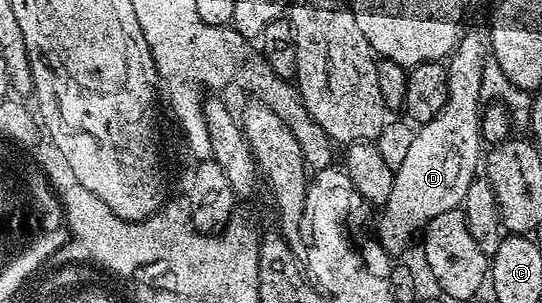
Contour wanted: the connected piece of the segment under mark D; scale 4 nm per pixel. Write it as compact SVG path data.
M469 27L459 37L447 63L448 101L444 110L432 121L417 127L404 161L395 169L392 193L381 205L381 214L374 224L375 237L387 255L402 253L416 232L423 231L432 218L461 207L468 188L477 179L476 170L479 171L484 148L480 131L483 66L490 55L487 27Z

